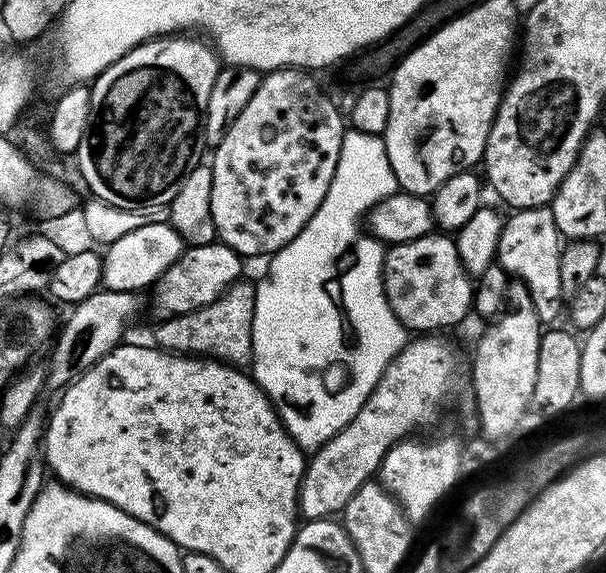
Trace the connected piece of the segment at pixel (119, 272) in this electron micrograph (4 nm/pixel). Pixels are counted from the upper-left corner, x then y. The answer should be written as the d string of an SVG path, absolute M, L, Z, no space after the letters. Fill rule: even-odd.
M156 220L153 224L140 224L121 236L116 236L102 252L103 287L110 292L135 292L140 288L151 289L170 266L185 252L186 245L178 230L171 223Z

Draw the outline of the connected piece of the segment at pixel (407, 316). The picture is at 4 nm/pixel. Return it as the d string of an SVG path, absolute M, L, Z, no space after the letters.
M429 234L418 238L417 240L411 240L405 244L394 244L387 249L384 258L384 293L388 299L388 305L390 310L394 310L394 314L398 317L400 321L403 322L405 329L411 330L413 328L413 333L416 334L432 334L437 330L444 330L440 328L452 328L455 324L460 324L464 319L467 318L468 312L473 311L472 298L474 295L474 280L473 277L468 275L468 271L462 266L462 262L458 258L458 250L456 249L455 239L448 234Z

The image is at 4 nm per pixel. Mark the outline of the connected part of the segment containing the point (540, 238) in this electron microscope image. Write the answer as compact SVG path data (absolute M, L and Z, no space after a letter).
M551 207L521 208L504 220L504 228L498 238L496 258L509 277L525 284L532 299L532 307L541 322L548 322L562 312L559 278L559 260L562 249L562 237L556 229Z

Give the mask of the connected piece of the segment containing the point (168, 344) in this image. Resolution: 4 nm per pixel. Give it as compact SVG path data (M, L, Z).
M237 282L229 286L214 302L181 316L161 319L156 328L155 343L159 347L180 354L199 354L215 358L233 366L244 366L252 358L252 323L256 289L250 283Z

